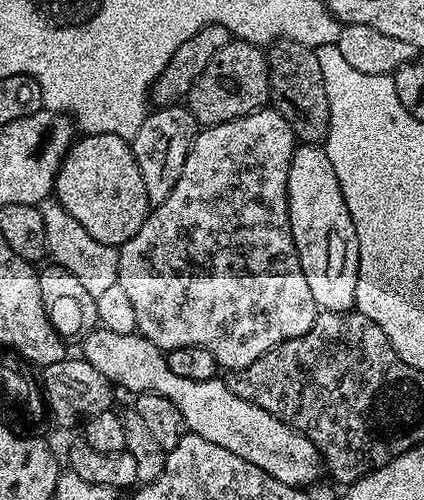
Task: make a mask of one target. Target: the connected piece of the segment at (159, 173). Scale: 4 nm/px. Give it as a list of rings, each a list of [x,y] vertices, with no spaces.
[[[187,105],[162,106],[153,109],[142,120],[142,128],[130,140],[132,155],[142,172],[142,184],[146,184],[146,196],[153,207],[160,206],[174,192],[174,184],[182,176],[186,156],[198,133],[196,117]]]

